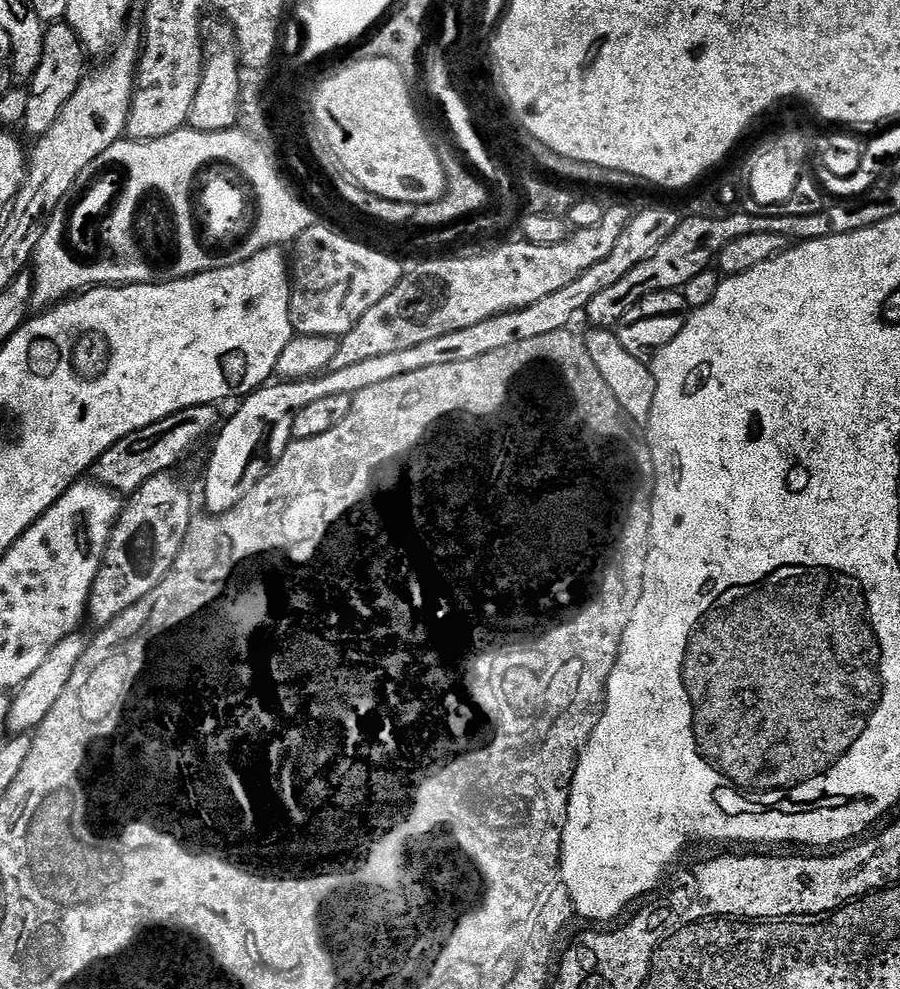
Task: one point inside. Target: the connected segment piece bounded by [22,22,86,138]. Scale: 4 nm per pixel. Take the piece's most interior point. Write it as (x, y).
(61, 71)

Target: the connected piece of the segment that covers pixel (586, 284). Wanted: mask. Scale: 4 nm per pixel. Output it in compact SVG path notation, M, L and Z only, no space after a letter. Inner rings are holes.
M644 208L637 211L628 221L626 230L622 230L622 238L610 250L610 255L602 258L598 266L590 266L586 274L574 278L570 286L562 286L562 290L554 290L554 294L546 294L542 302L534 302L525 308L513 312L503 312L494 318L486 318L486 322L477 322L475 326L465 326L462 330L454 330L454 334L446 334L442 341L444 347L443 363L471 362L474 358L482 358L482 354L491 354L494 350L502 350L506 346L514 346L514 342L527 342L529 338L538 338L542 334L554 334L565 331L568 324L576 315L583 313L588 303L602 294L602 290L615 286L621 278L626 278L638 262L646 262L670 234L679 226L682 219L681 213L676 213L672 208Z

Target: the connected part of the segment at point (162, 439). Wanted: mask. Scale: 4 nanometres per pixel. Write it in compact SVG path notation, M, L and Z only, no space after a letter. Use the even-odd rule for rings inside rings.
M203 404L197 408L187 408L173 416L162 418L110 446L106 454L96 459L90 469L95 483L117 494L137 492L150 478L163 472L171 473L179 460L184 460L204 439L211 437L221 427L221 409L215 404Z

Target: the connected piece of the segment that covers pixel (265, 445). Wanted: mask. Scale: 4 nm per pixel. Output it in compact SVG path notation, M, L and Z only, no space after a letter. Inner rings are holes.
M329 370L310 380L269 382L263 388L258 388L243 397L239 401L240 409L229 420L227 417L222 427L215 433L216 445L208 456L208 469L204 472L204 504L208 507L205 509L209 513L219 514L238 506L238 502L242 502L242 498L246 498L250 490L254 490L260 479L282 458L286 446L292 443L292 427L298 410L302 410L302 406L310 406L310 402L318 402L321 398L330 398L334 394L345 392L344 379L346 379L345 373Z

